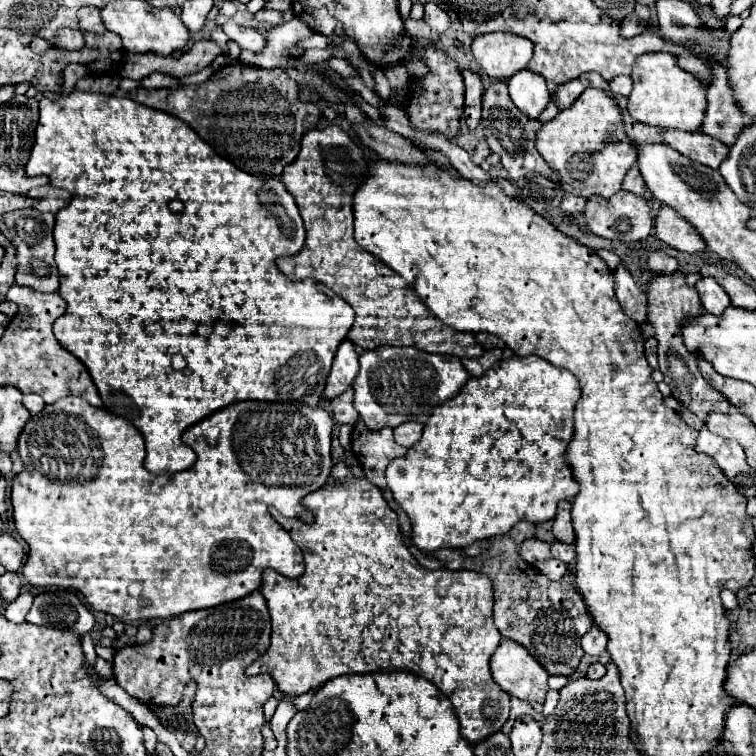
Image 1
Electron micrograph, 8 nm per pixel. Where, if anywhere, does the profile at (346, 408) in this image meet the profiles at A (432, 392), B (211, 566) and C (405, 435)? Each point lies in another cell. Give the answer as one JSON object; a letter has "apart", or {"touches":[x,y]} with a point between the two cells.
{"A":{"touches":[352,403]},"B":{"touches":[332,416]},"C":"apart"}

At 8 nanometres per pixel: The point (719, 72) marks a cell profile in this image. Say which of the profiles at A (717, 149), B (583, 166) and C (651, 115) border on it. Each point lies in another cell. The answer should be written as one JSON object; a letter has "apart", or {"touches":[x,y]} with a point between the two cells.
{"A":{"touches":[714,137]},"B":"apart","C":{"touches":[706,106]}}

